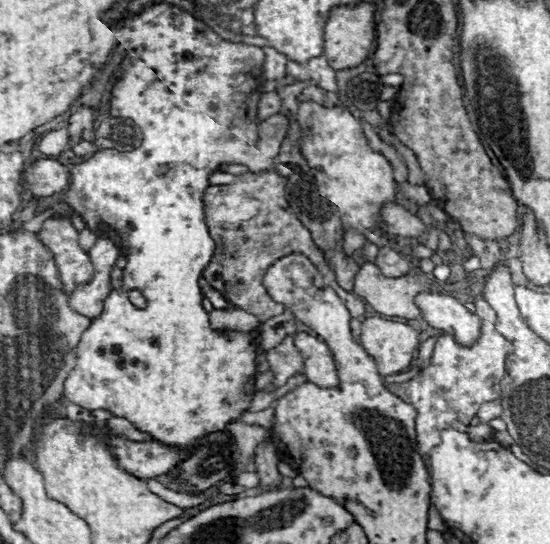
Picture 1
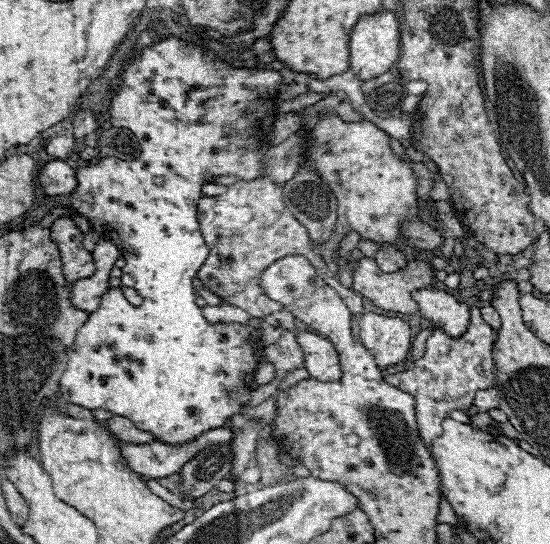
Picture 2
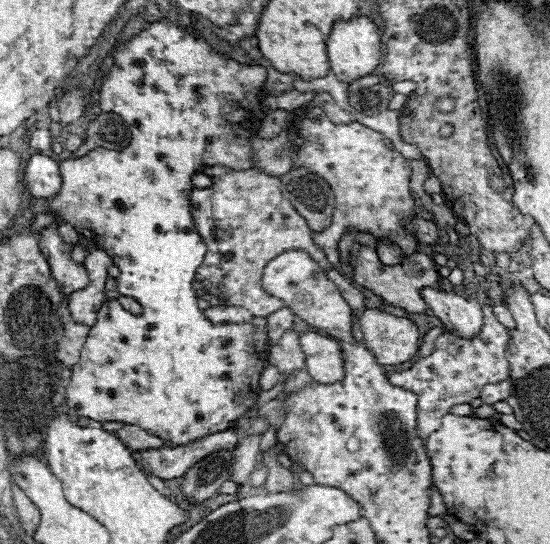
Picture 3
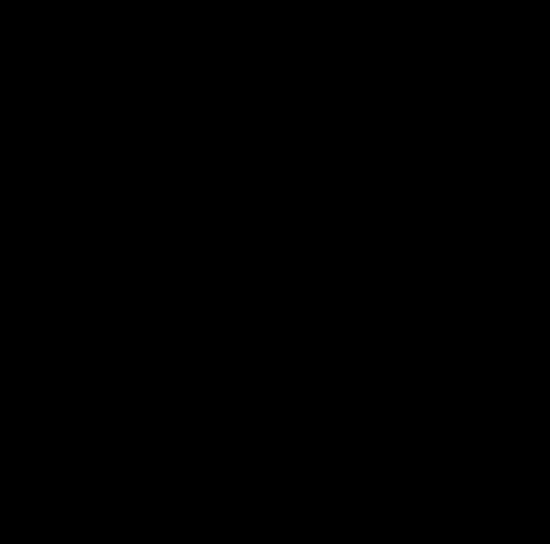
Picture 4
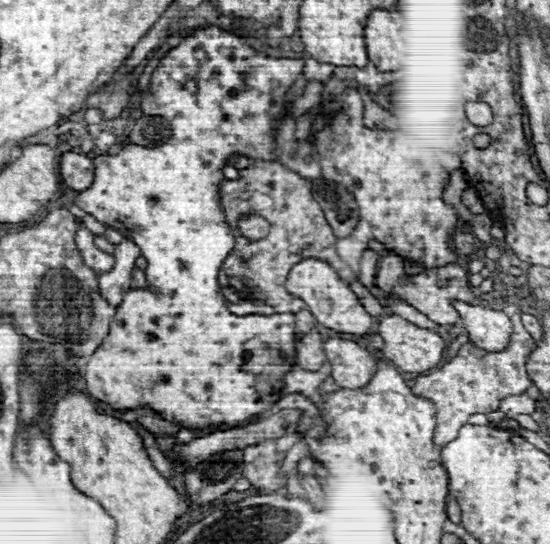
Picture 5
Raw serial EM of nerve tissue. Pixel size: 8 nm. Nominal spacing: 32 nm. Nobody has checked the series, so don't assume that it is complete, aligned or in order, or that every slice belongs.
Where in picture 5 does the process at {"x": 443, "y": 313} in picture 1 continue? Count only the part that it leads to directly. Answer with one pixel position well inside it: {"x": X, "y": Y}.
{"x": 491, "y": 328}

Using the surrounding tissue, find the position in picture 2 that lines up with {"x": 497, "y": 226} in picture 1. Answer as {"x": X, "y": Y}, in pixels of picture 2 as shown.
{"x": 512, "y": 238}

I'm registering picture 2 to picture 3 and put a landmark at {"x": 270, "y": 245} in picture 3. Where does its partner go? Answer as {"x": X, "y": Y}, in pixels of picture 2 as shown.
{"x": 270, "y": 251}

